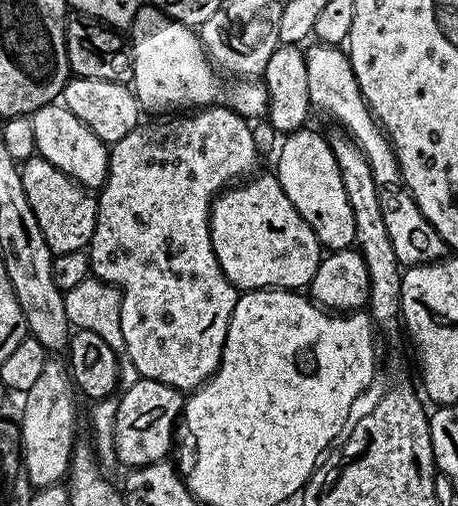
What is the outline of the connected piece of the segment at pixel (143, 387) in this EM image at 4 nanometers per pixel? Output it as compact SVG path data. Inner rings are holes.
M141 378L123 393L116 403L118 416L114 428L114 444L117 459L121 463L125 462L128 468L165 461L169 457L168 449L172 446L172 433L176 426L178 430L178 419L182 414L181 391L149 378Z

